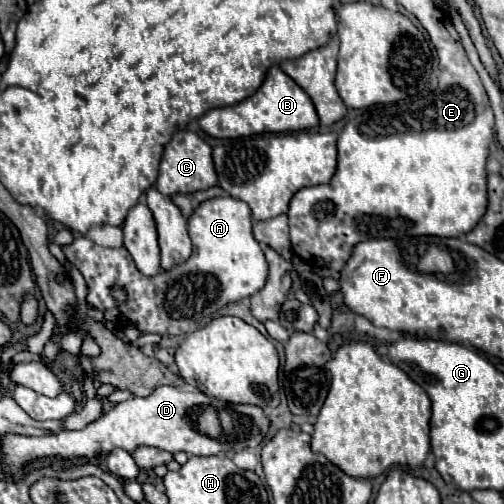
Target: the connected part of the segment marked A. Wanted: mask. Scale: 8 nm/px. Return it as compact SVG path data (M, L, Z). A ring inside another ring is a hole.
M218 196L204 200L188 218L188 232L192 238L192 256L156 276L144 276L126 248L104 248L86 236L76 236L62 252L82 272L88 282L88 302L98 310L118 306L122 322L134 324L142 334L188 334L196 320L214 314L228 302L258 292L268 276L268 262L260 244L252 234L252 214L246 202L232 196ZM120 284L128 292L128 302L118 304L110 296L110 286Z

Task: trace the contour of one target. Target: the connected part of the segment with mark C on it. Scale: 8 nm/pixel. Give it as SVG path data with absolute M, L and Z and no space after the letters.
M178 130L172 136L172 140L164 146L156 188L162 190L162 194L172 196L172 194L178 194L178 192L190 194L190 192L206 190L206 188L216 186L216 182L218 182L218 176L216 176L216 170L214 170L210 144L206 144L196 132Z

